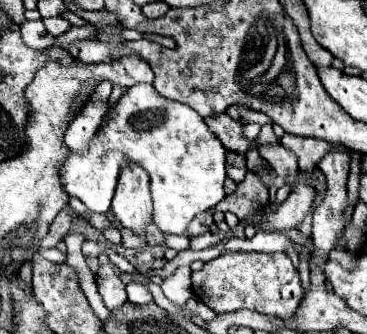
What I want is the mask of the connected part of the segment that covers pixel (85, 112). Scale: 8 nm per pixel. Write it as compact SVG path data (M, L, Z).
M99 100L99 102L87 102L83 106L83 110L71 120L67 132L65 132L65 144L71 150L83 150L87 148L91 136L95 134L95 130L99 128L99 124L103 122L105 114L107 114L109 102L107 100Z

